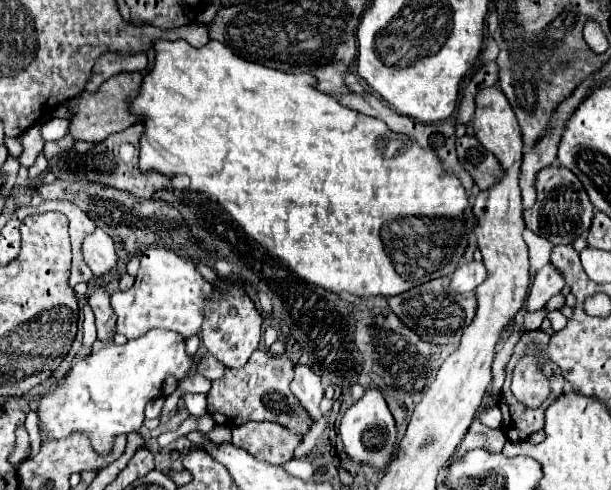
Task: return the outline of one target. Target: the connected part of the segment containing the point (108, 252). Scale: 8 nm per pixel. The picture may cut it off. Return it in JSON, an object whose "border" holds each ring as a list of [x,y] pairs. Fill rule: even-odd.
{"border":[[[99,228],[83,240],[83,258],[85,262],[89,262],[89,268],[93,270],[95,276],[103,276],[111,272],[119,262],[119,254],[117,248],[113,246],[113,238]]]}

